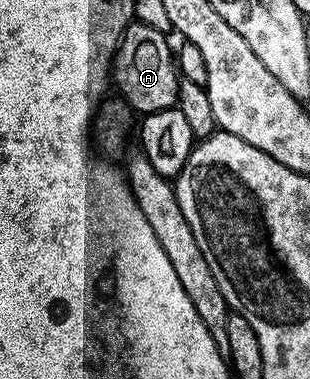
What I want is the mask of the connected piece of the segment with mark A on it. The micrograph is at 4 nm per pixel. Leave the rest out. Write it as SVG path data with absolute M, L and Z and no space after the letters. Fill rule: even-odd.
M133 20L123 29L119 46L111 64L110 77L113 86L126 100L136 115L146 116L162 110L172 109L179 98L179 82L181 75L173 57L173 46L167 43L168 35L157 28L149 28L149 24Z

